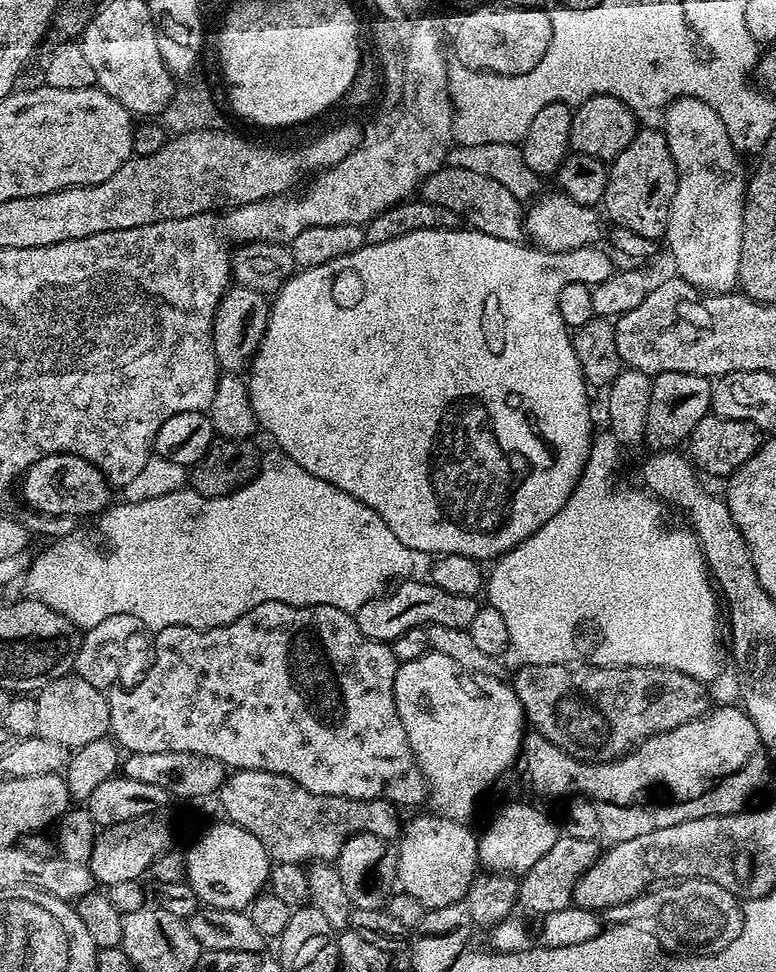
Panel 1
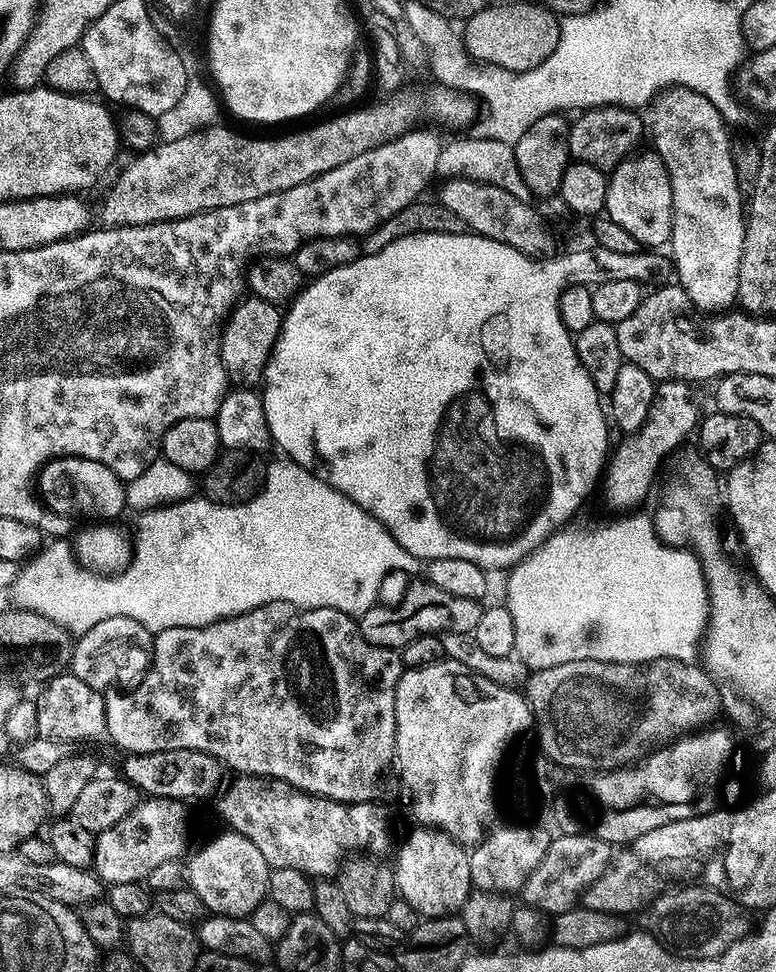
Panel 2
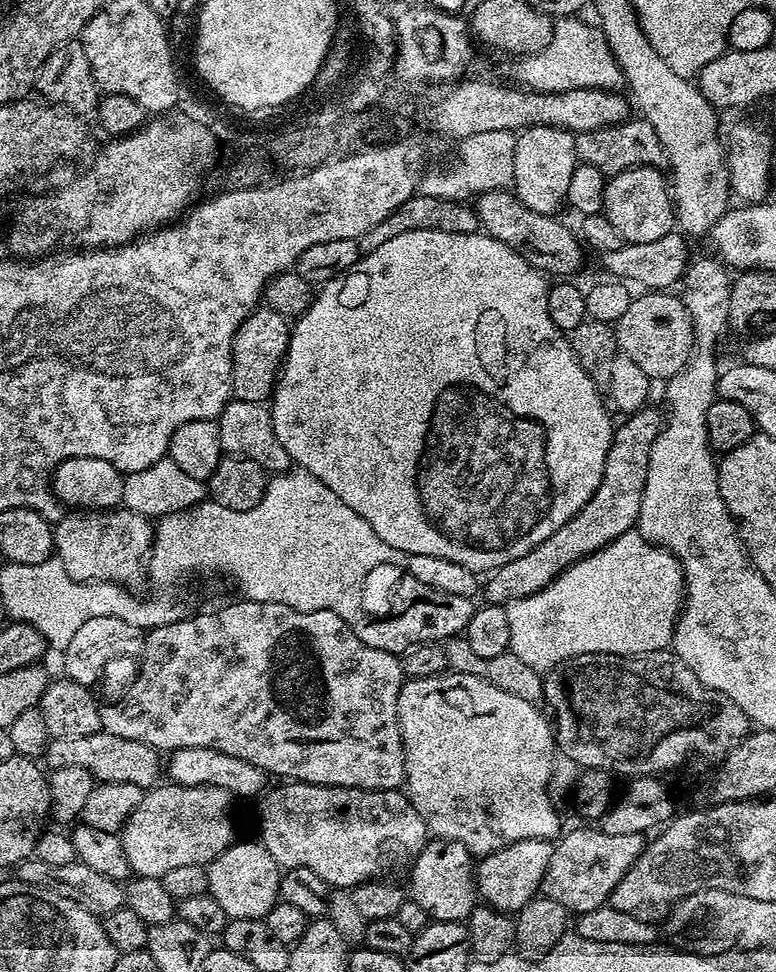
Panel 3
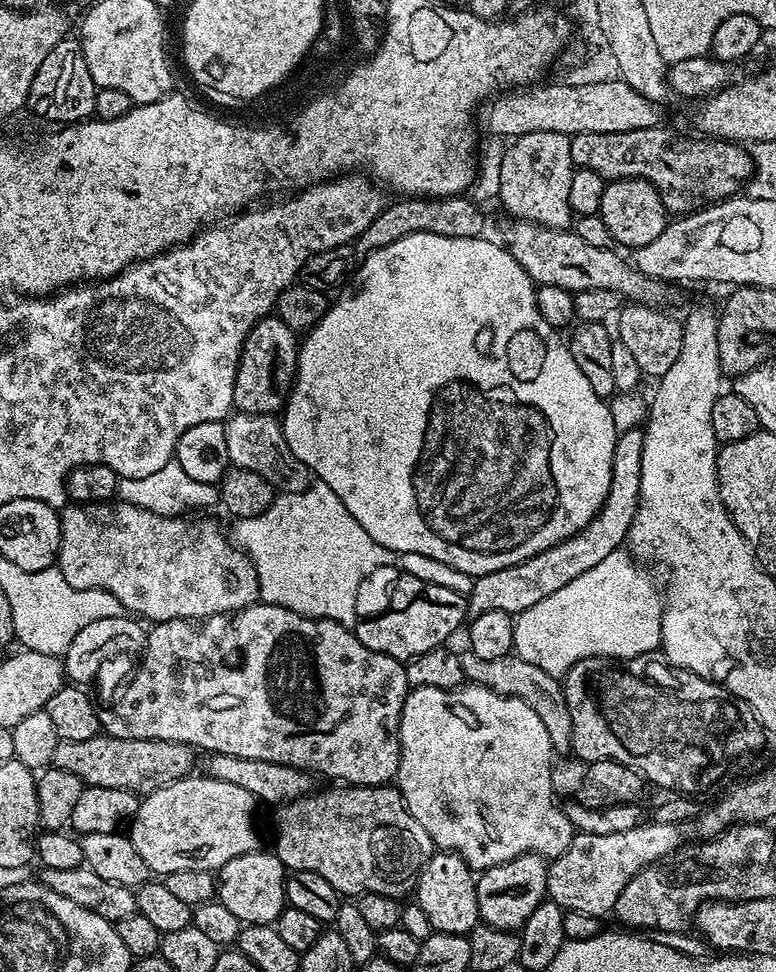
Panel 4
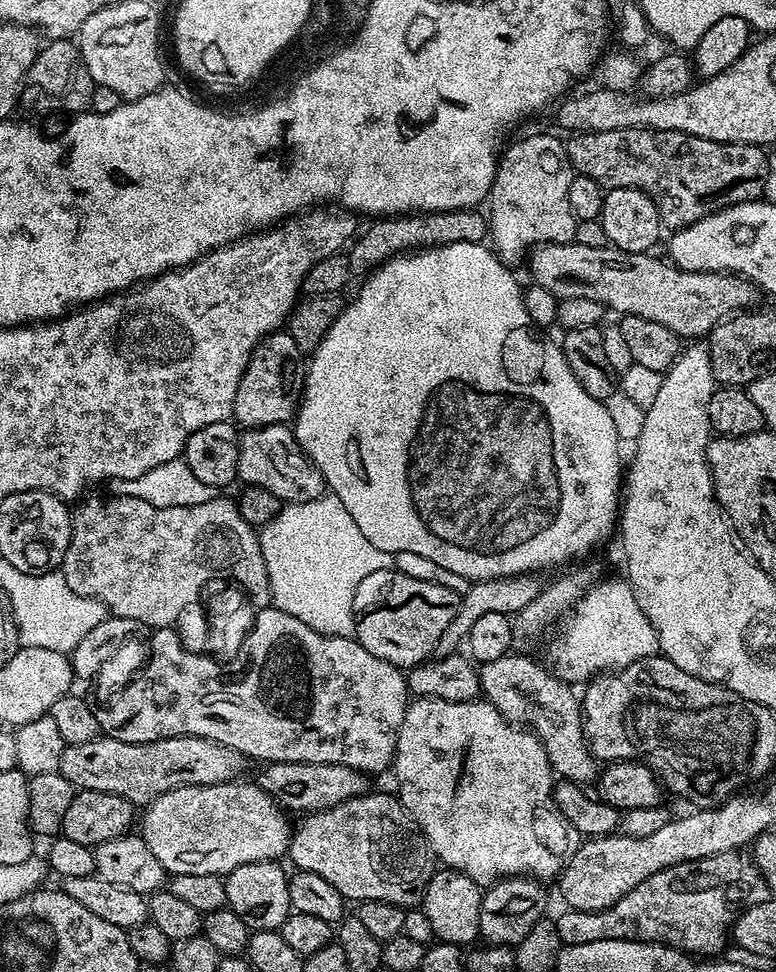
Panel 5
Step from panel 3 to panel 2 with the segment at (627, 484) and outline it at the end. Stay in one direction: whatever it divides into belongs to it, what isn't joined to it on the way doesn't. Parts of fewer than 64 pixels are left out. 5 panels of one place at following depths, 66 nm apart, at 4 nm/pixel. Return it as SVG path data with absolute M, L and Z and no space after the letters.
M666 380L655 385L655 396L650 402L649 413L645 421L635 430L627 433L620 445L611 449L602 473L604 500L612 508L636 508L648 496L652 483L656 480L656 471L671 448L676 447L697 427L696 404L692 401L692 392L682 380Z

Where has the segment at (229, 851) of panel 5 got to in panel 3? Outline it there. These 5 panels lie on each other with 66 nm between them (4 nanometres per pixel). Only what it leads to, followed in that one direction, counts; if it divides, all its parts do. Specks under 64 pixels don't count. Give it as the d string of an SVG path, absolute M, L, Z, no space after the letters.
M165 783L145 791L138 810L130 814L119 833L128 867L138 876L159 878L177 866L207 866L234 842L232 816L228 813L234 800L229 792L218 786Z

